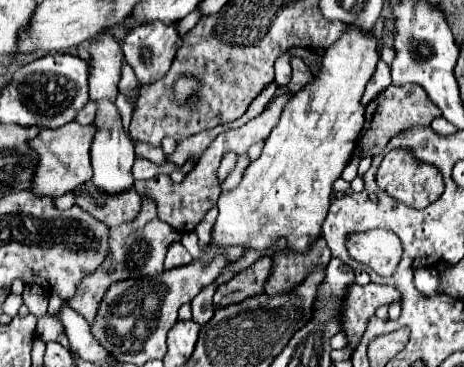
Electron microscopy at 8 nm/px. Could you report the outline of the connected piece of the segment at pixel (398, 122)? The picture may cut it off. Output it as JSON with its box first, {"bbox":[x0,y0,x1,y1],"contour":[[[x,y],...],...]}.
{"bbox":[355,84,441,158],"contour":[[[391,84],[387,90],[383,90],[375,100],[371,100],[365,108],[365,124],[363,130],[357,138],[357,148],[355,154],[359,154],[361,158],[367,156],[375,156],[379,152],[383,152],[383,148],[387,146],[387,142],[397,136],[401,130],[413,128],[413,126],[429,126],[433,118],[441,116],[441,110],[429,100],[429,96],[425,94],[425,90],[421,86],[415,84]]]}

